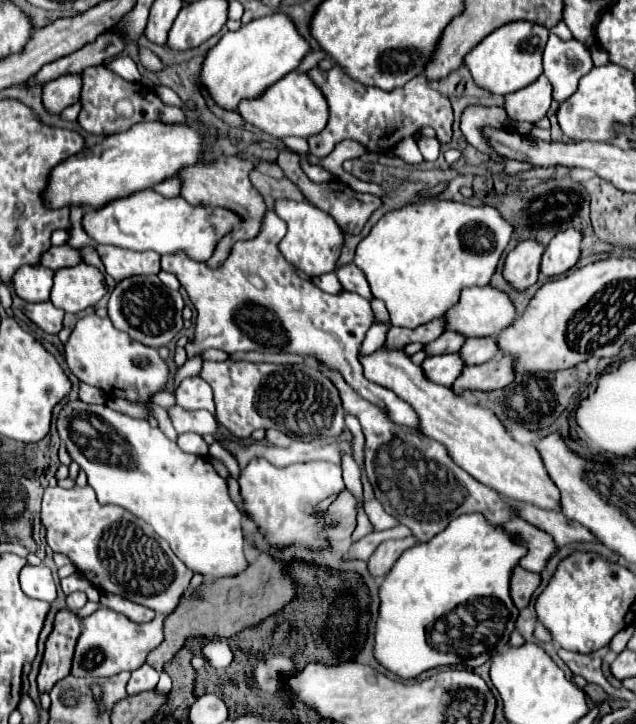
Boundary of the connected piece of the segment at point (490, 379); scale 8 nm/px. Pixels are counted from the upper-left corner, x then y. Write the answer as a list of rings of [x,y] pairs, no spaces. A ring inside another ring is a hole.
[[[499,355],[483,365],[469,365],[453,383],[455,393],[503,389],[515,379],[515,359]]]

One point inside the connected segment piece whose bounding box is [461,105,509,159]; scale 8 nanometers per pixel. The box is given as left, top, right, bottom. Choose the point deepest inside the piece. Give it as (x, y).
(475, 117)

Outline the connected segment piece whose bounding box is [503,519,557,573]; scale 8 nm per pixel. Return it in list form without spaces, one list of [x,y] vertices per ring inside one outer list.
[[[513,519],[503,525],[509,533],[515,535],[515,539],[529,549],[529,553],[521,559],[521,567],[541,573],[547,565],[547,561],[557,553],[557,545],[553,537],[535,525],[523,521],[523,519]]]

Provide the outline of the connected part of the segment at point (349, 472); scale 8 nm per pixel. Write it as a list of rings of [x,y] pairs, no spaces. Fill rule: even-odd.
[[[343,453],[341,457],[341,467],[343,467],[343,479],[345,479],[345,485],[347,489],[355,496],[359,501],[363,501],[363,485],[361,481],[361,471],[357,467],[357,463],[353,461],[353,457],[349,453]]]

